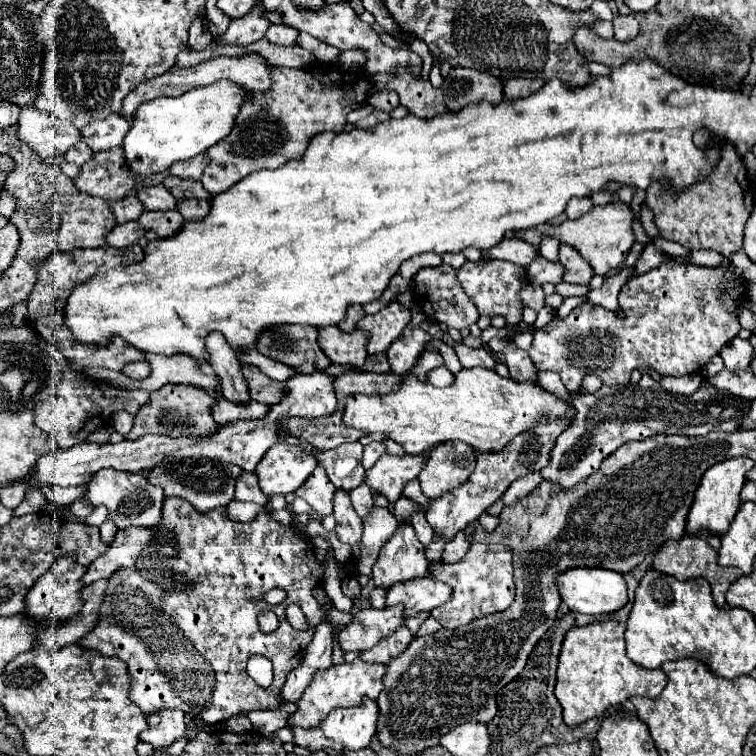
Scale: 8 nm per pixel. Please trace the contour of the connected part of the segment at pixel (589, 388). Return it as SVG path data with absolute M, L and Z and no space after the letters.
M587 374L581 382L579 392L575 392L575 394L595 394L601 386L603 386L603 382L601 382L601 378L597 378L597 374Z

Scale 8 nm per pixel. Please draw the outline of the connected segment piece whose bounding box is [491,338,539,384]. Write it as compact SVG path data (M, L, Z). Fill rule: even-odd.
M493 338L493 352L497 354L503 354L505 356L505 362L509 366L509 372L511 372L511 378L517 380L517 382L537 382L537 368L533 366L529 354L521 348L515 346L513 338L509 340L503 340L503 338Z

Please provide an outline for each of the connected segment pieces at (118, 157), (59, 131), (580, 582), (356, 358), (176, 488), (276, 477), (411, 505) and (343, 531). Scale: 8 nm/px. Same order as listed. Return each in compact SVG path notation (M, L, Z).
M119 146L113 150L93 154L93 158L81 168L81 174L75 178L75 186L89 196L101 196L105 200L121 200L135 186L135 178L137 176L129 170L129 166L125 166L125 158L123 158L121 146Z
M27 106L19 116L19 138L43 158L63 158L65 152L81 140L81 132L69 122L57 122Z
M569 568L557 576L557 588L561 592L561 600L573 612L581 614L609 614L627 604L627 586L621 574L603 568Z
M339 326L319 328L319 346L333 364L363 366L367 358L367 334L363 330L343 332Z
M163 458L147 472L147 480L153 486L161 486L165 496L179 496L187 500L197 512L209 512L213 508L227 506L233 500L233 488L239 474L239 466L213 458Z
M279 442L271 446L257 464L259 486L267 496L295 492L297 486L301 486L301 482L305 482L305 478L315 470L315 466L315 456L307 454L299 446Z
M402 495L399 497L394 506L394 515L400 523L403 522L401 520L404 520L402 519L402 513L405 516L411 516L417 512L422 512L425 514L428 511L428 506L423 506Z
M337 488L335 494L333 494L333 516L337 520L337 538L345 544L359 544L361 542L361 518L357 516L357 512L353 510L351 506L351 500L349 500L349 492Z

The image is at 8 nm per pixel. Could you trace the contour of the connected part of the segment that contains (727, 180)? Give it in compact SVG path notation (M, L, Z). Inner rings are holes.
M723 146L723 150L725 152L721 158L721 166L717 166L717 172L713 172L705 180L705 184L691 186L689 190L683 190L673 198L669 190L661 190L661 186L653 182L653 186L649 186L647 190L645 204L653 212L653 220L665 240L679 242L681 246L691 250L715 250L731 260L731 256L743 248L743 226L755 206L755 192L747 176L747 168L735 154L733 146ZM737 176L741 176L741 184Z

